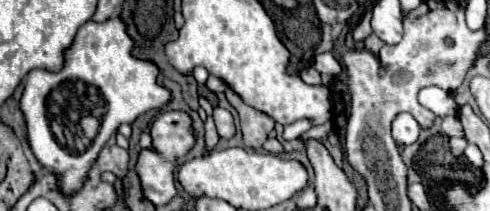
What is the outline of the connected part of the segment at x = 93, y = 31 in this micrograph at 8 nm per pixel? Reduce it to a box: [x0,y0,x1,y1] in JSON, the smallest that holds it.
[20,16,170,194]

